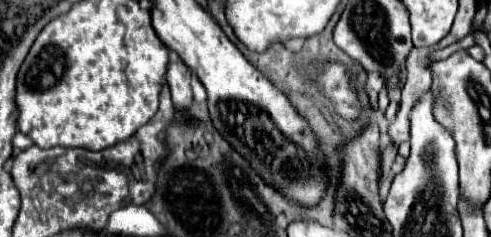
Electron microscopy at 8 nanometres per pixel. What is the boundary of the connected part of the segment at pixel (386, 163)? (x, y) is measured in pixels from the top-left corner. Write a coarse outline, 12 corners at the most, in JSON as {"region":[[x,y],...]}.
{"region":[[389,142],[382,153],[382,179],[386,181],[398,146]]}

